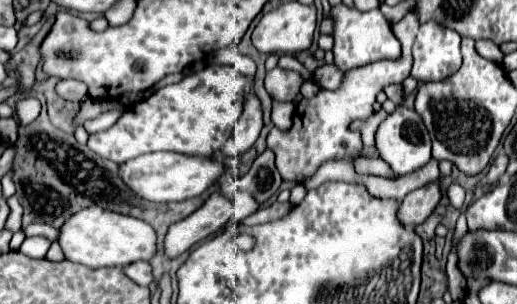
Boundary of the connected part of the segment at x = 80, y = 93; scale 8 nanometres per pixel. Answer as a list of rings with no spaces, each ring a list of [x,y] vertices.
[[[61,80],[57,86],[55,86],[57,94],[65,100],[73,100],[73,102],[83,102],[89,98],[87,94],[87,86],[83,82],[77,82],[77,80]]]

